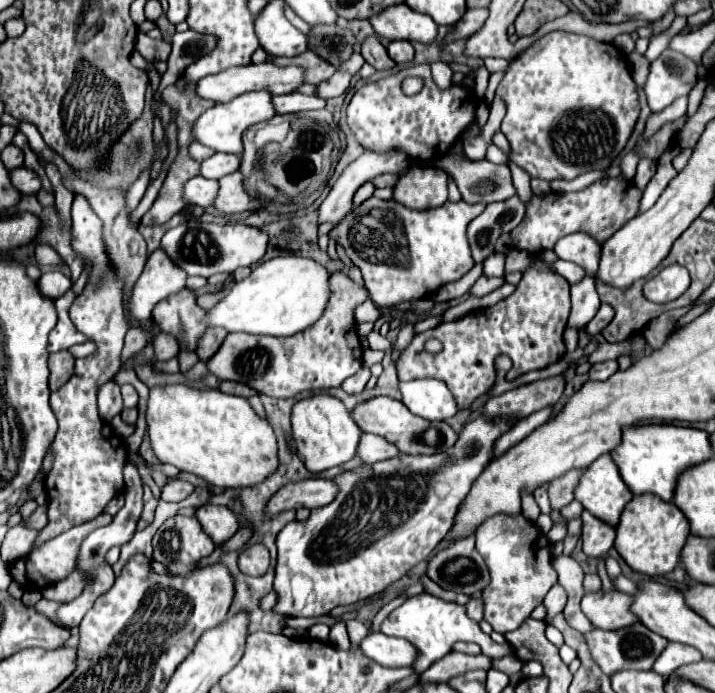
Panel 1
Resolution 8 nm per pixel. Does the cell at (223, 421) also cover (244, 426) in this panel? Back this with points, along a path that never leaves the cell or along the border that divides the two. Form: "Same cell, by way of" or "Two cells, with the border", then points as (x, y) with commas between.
Same cell, by way of (230, 431)

